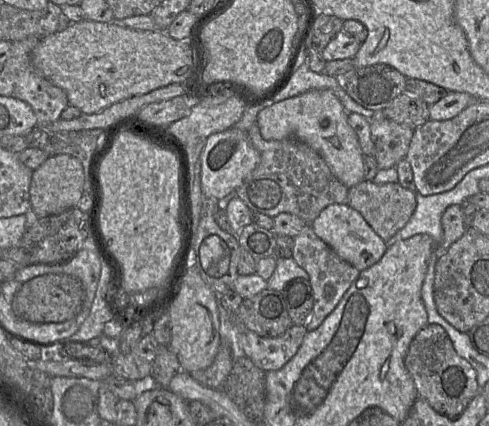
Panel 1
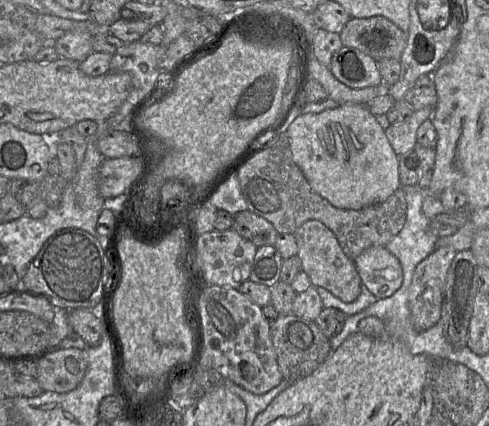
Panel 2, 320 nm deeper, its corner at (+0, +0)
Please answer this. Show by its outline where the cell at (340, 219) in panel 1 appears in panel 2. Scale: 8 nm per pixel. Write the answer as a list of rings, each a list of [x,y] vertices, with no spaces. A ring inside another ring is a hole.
[[[372,246],[354,262],[362,284],[377,299],[390,297],[403,282],[402,266],[386,246]]]

